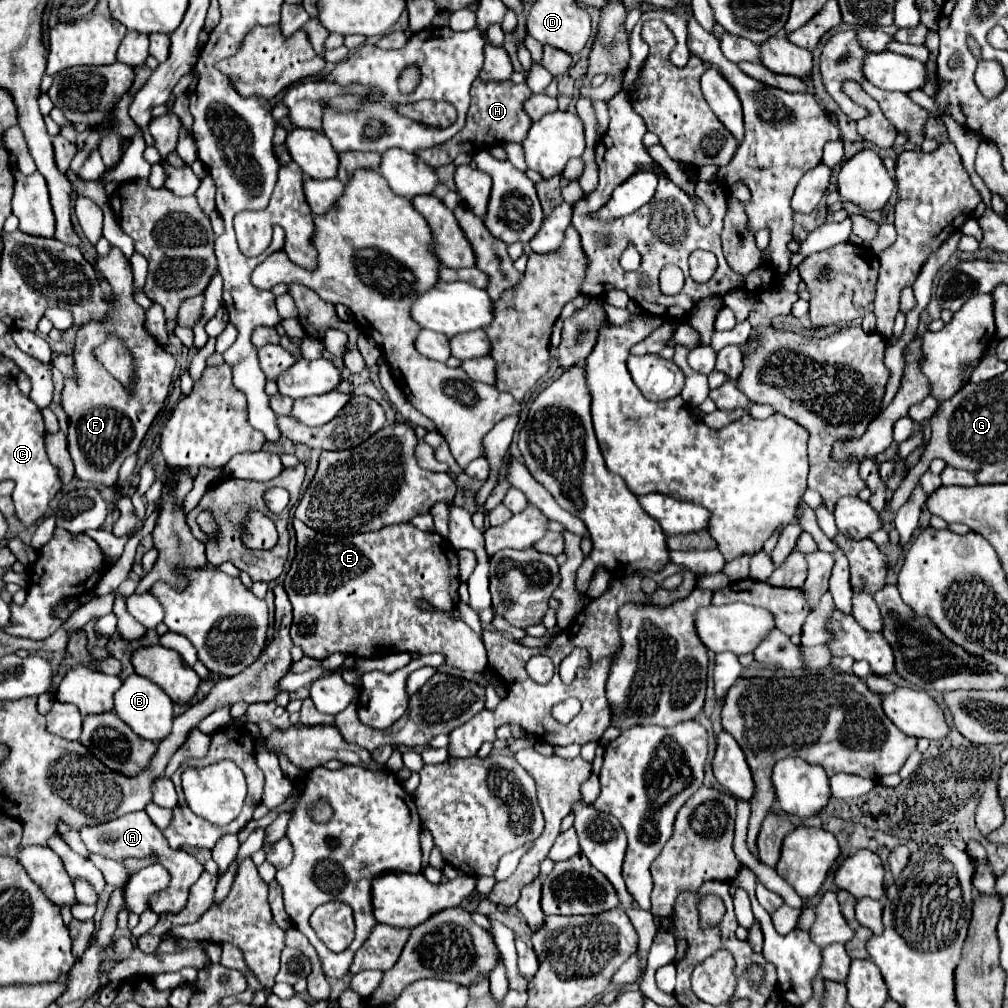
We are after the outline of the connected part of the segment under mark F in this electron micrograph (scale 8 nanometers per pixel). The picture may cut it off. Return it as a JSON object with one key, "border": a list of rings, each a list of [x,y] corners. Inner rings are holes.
{"border":[[[112,246],[106,256],[96,254],[96,268],[104,274],[104,278],[112,286],[114,306],[110,312],[110,320],[104,322],[102,326],[92,322],[88,326],[78,328],[76,346],[74,346],[76,380],[66,380],[66,386],[62,390],[62,408],[70,418],[68,450],[76,468],[76,476],[86,482],[100,482],[102,486],[114,486],[120,464],[124,462],[124,458],[138,452],[152,420],[166,402],[176,360],[146,330],[146,316],[144,316],[146,310],[138,306],[132,298],[132,284],[134,284],[132,266],[128,258],[122,254],[122,250]],[[108,334],[120,336],[136,358],[136,376],[134,376],[132,392],[124,390],[124,386],[104,370],[104,366],[96,360],[92,352],[92,348],[100,346]]]}

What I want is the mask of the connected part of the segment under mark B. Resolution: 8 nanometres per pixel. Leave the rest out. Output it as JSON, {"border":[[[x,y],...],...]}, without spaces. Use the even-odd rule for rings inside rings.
{"border":[[[138,674],[128,676],[114,696],[114,710],[118,718],[124,720],[138,736],[152,742],[160,742],[170,734],[172,720],[174,720],[172,708],[174,708],[174,702],[166,696],[166,692],[158,684],[152,684],[148,678],[142,678]]]}

